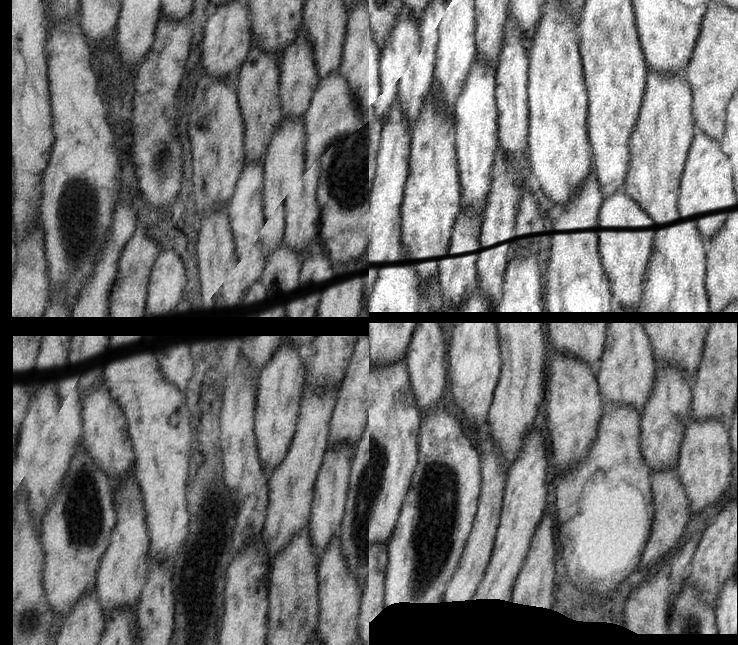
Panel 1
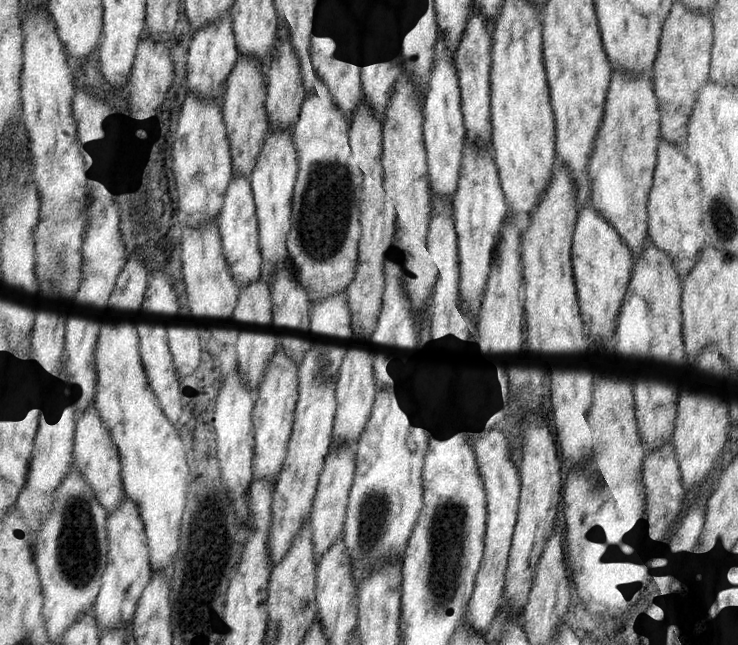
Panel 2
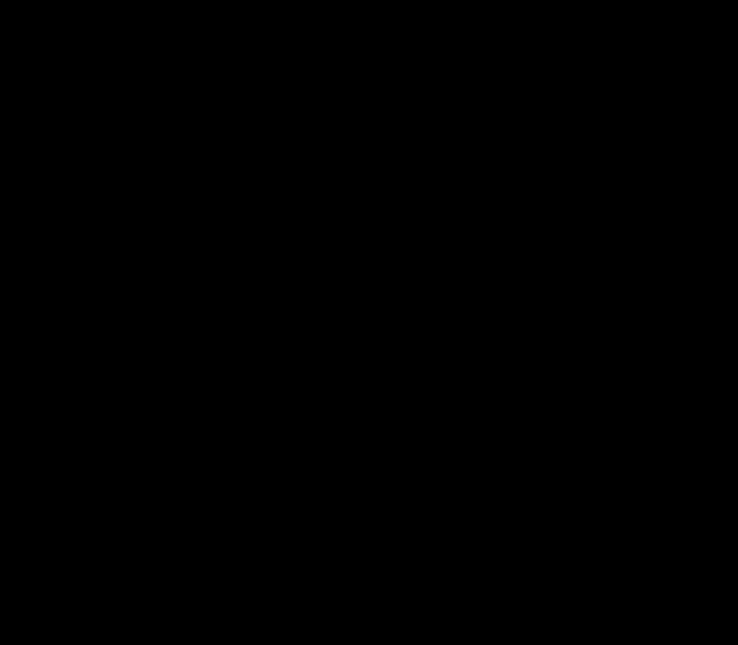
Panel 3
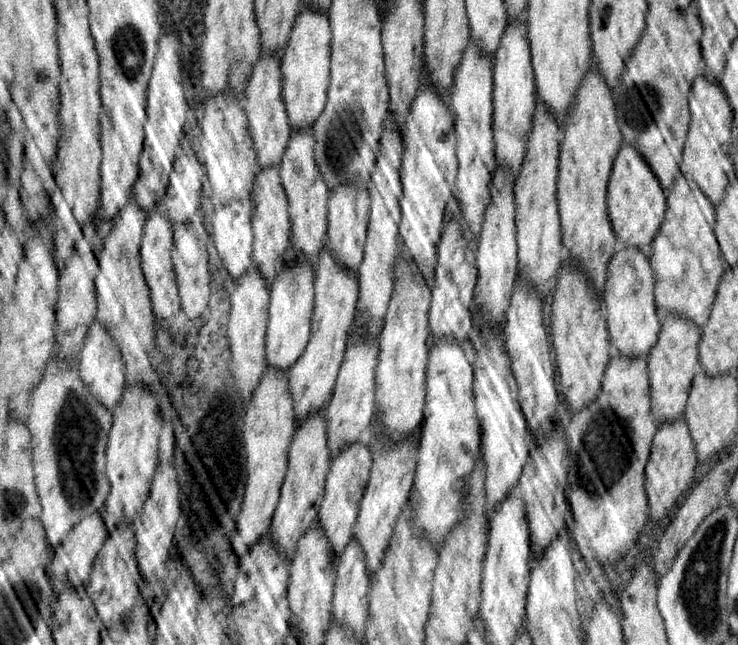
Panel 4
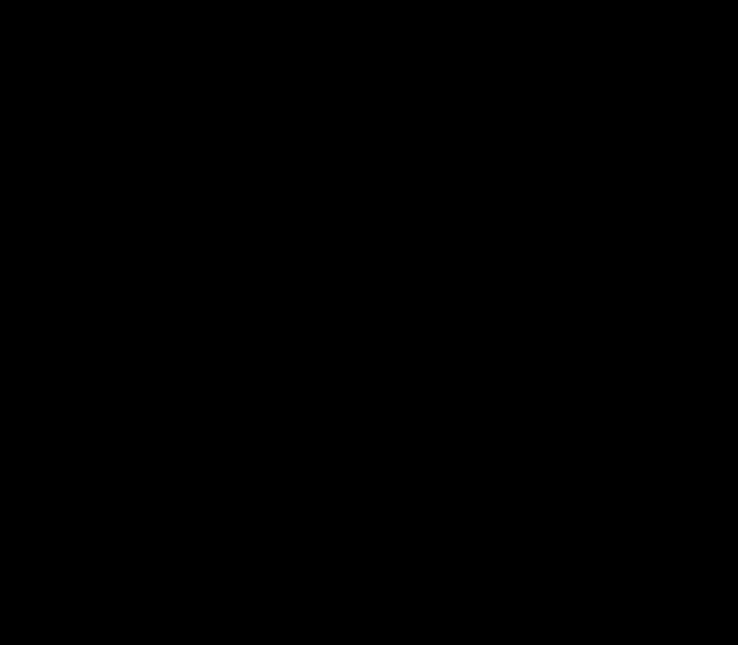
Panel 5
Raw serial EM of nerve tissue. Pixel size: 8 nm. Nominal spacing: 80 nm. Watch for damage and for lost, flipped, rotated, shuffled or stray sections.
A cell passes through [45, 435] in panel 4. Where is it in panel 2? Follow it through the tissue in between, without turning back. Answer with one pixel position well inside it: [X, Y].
[73, 547]

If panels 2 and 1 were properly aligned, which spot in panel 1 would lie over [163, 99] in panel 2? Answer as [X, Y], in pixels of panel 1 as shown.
[181, 56]

